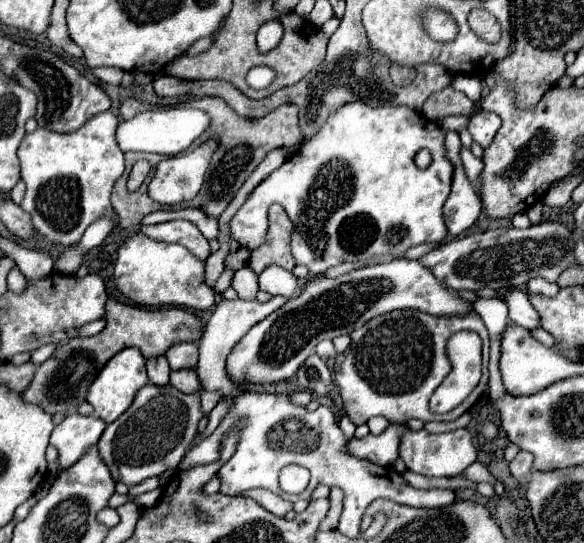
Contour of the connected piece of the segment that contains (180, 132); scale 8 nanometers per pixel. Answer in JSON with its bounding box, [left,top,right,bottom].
[116,106,210,156]

